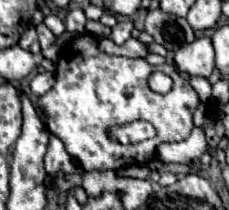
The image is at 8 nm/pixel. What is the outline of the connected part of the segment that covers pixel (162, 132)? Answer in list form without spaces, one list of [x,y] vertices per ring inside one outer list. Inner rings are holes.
[[[92,35],[74,37],[60,51],[56,67],[54,87],[36,99],[38,111],[46,117],[46,127],[54,133],[70,153],[70,157],[80,163],[84,171],[94,169],[122,169],[124,165],[144,165],[152,161],[158,153],[160,143],[184,141],[194,129],[192,115],[200,99],[186,77],[182,77],[174,65],[154,67],[144,59],[128,59],[106,55],[98,49],[98,39]],[[156,71],[166,73],[172,79],[172,89],[168,93],[154,93],[148,87],[148,77]],[[146,119],[156,127],[156,137],[122,145],[108,137],[108,129],[124,123]]]

